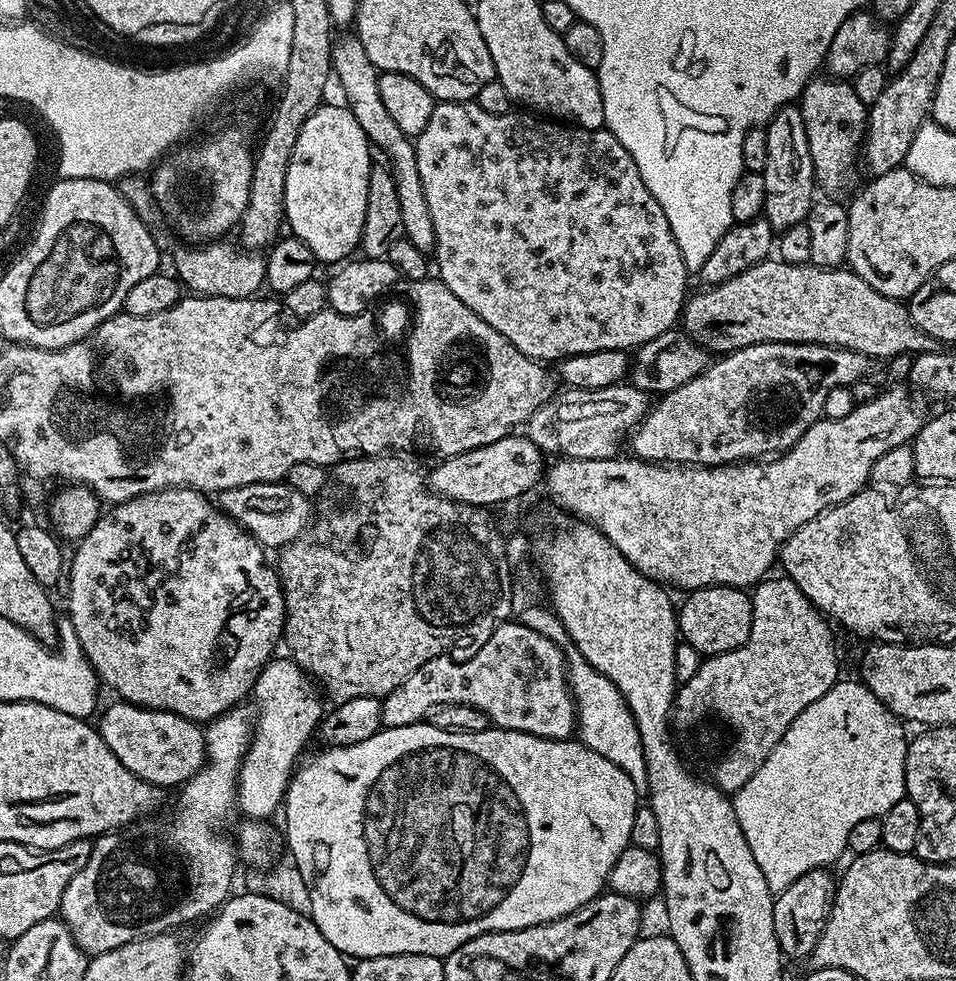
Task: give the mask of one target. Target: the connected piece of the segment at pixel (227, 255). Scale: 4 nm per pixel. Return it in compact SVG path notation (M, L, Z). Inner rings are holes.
M209 242L199 246L184 246L172 252L175 275L189 293L198 296L221 296L248 300L261 287L265 287L265 257L256 250L245 250L235 243Z

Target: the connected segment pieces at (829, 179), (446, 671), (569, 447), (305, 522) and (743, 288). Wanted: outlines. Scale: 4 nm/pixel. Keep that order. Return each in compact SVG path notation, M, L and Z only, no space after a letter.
M825 76L813 77L798 102L806 122L806 138L817 183L824 189L838 190L852 178L858 155L867 135L868 106L847 81Z
M500 622L484 644L473 652L473 656L468 656L457 664L451 660L451 655L436 656L410 673L394 690L390 690L388 696L380 700L381 725L385 728L397 728L418 724L441 706L465 704L474 710L482 710L482 714L486 714L489 722L497 728L518 730L551 740L567 740L577 731L576 703L568 688L568 665L564 663L564 649L550 642L550 638L519 622Z
M621 382L610 387L591 388L590 391L566 388L554 393L532 414L524 426L524 432L543 453L550 456L554 454L553 456L569 460L610 460L619 453L618 446L624 434L626 436L643 420L648 409L646 400L648 400L648 394L628 382Z
M287 482L275 484L251 484L241 488L231 488L219 493L220 511L241 524L265 549L279 550L294 542L303 532L308 531L314 519L314 504L309 497L299 493Z
M767 258L763 262L752 265L744 272L734 276L728 281L702 288L702 291L696 293L693 297L691 295L685 301L680 322L683 329L690 333L697 343L700 343L704 348L707 348L707 350L714 354L727 354L731 351L735 351L737 348L745 348L746 346L764 343L804 343L824 344L828 347L846 348L854 352L860 352L869 358L875 358L876 356L878 358L885 358L885 360L891 360L892 358L902 354L909 354L913 356L919 355L921 352L937 352L940 348L939 341L933 338L933 336L922 331L921 328L919 328L910 318L907 305L905 303L890 299L889 296L879 294L878 291L874 290L868 282L862 279L861 276L857 275L855 272L846 268L819 268L811 263L790 264L778 258Z

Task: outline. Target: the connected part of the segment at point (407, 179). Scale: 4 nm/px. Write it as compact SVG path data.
M350 32L342 37L339 35L333 41L331 62L336 82L339 82L344 92L346 106L354 114L354 118L357 119L363 132L367 134L369 143L375 149L384 150L388 158L386 160L396 182L400 210L402 210L403 235L410 242L414 242L414 246L421 248L425 254L431 253L436 247L434 222L430 218L430 210L426 205L425 191L422 190L415 143L411 137L406 136L395 125L394 118L387 113L386 106L383 105L382 96L378 89L379 69L370 62L366 50L362 47L361 40Z

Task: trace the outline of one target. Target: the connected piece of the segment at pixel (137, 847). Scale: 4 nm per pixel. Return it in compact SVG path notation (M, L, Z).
M237 706L223 712L218 719L207 721L204 728L204 765L175 793L176 801L169 812L149 815L127 828L95 837L90 858L86 866L70 878L70 886L66 886L62 894L59 910L59 915L72 931L72 937L86 954L114 950L118 946L126 946L126 942L131 940L176 930L179 924L188 924L203 912L215 913L229 899L238 853L233 837L223 836L224 823L232 811L237 811L238 774L254 735L253 709L244 707Z

